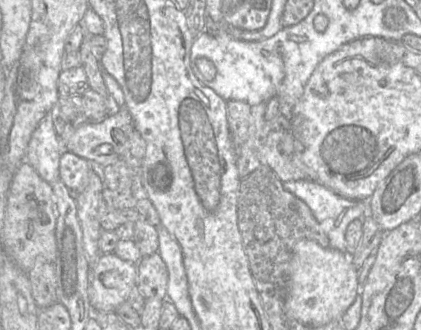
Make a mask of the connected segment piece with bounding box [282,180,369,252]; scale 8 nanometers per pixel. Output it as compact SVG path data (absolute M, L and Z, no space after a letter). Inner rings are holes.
M290 180L282 182L283 188L304 201L311 209L317 222L327 235L330 247L346 252L345 232L350 222L363 219L369 213L369 199L354 200L341 196L326 186L310 180Z

